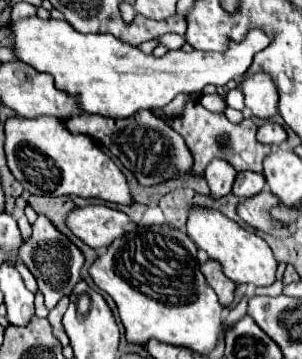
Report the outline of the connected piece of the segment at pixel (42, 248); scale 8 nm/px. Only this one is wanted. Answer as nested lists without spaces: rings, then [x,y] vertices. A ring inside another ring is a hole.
[[[39,216],[37,222],[33,224],[33,236],[29,242],[25,242],[19,250],[19,258],[25,262],[25,266],[31,270],[35,276],[39,290],[43,292],[45,306],[51,310],[63,296],[69,296],[75,288],[75,284],[81,280],[79,272],[85,262],[83,254],[75,244],[71,244],[61,232],[55,230],[55,226],[49,222],[49,218]]]

